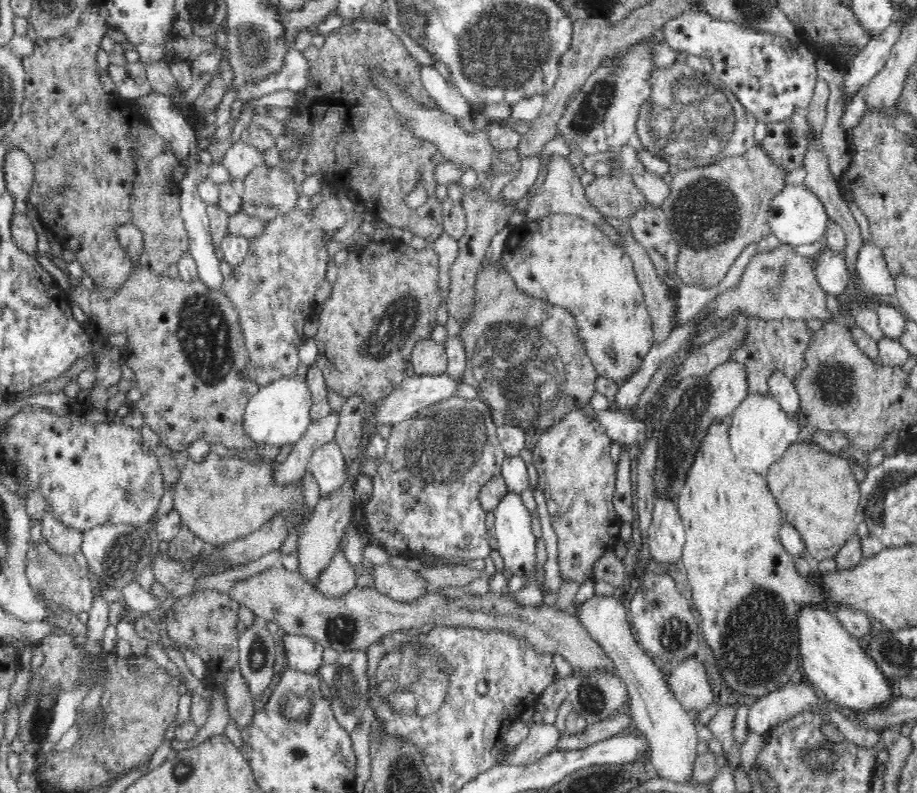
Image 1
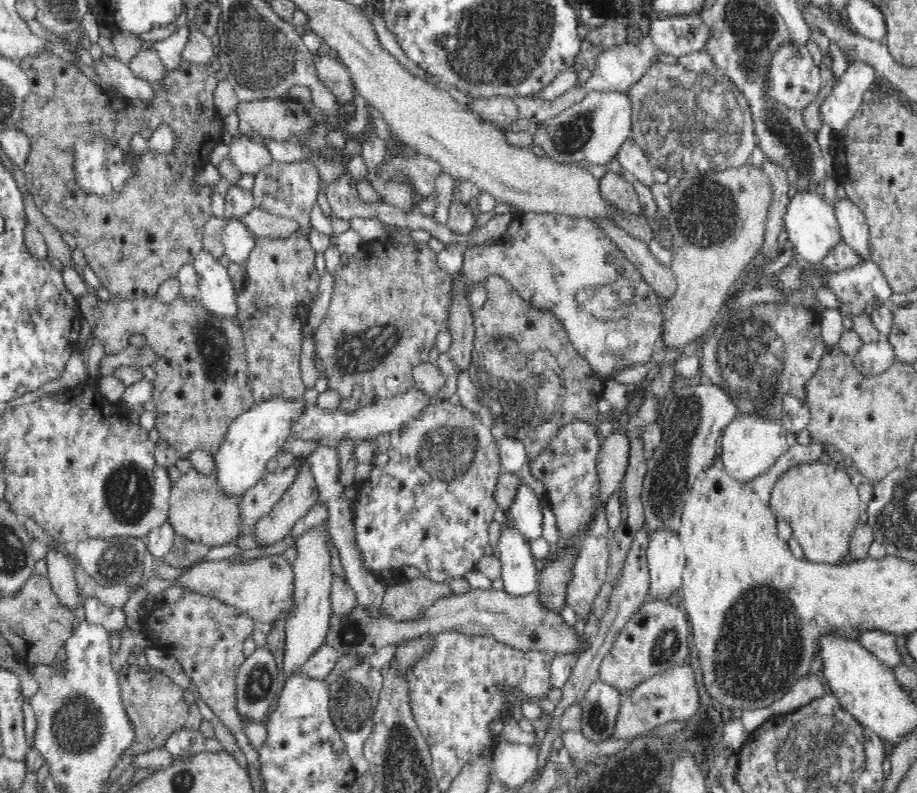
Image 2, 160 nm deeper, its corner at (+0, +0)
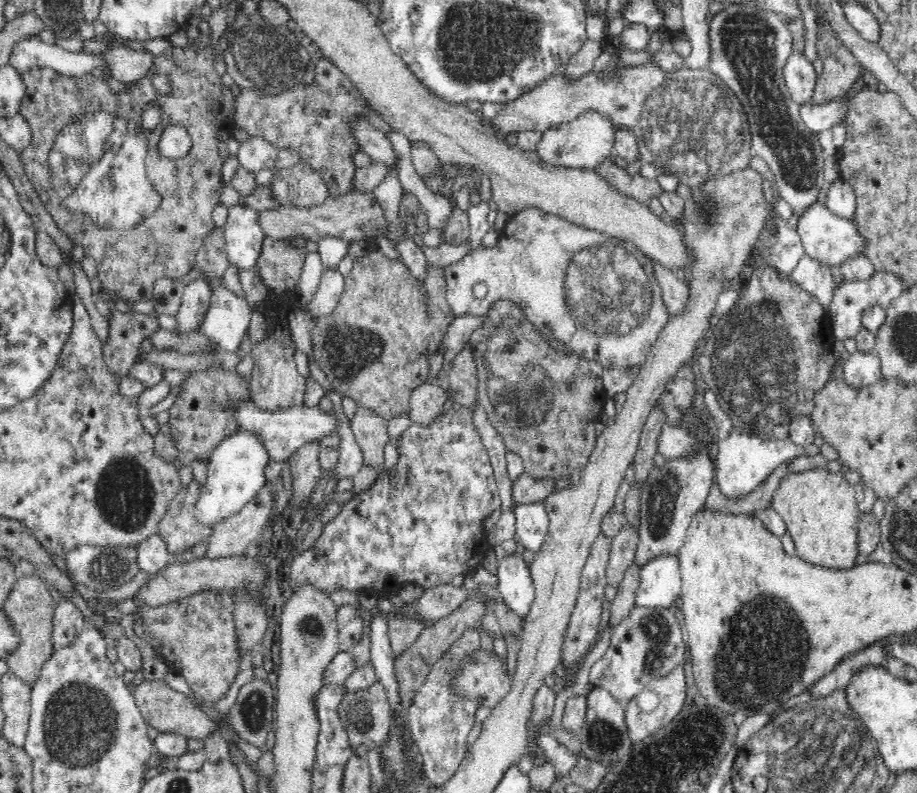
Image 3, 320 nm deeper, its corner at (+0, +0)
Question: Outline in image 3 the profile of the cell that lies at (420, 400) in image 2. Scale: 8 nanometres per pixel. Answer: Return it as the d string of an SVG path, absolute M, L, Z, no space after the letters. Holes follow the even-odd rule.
M253 401L248 405L241 404L236 415L236 423L238 423L238 428L244 427L244 429L260 433L262 435L260 439L264 439L271 460L281 464L286 462L300 446L316 442L316 440L326 438L332 432L340 430L340 418L332 410L326 412L326 410L320 410L318 406L302 405L270 413L260 411L260 408L256 407Z

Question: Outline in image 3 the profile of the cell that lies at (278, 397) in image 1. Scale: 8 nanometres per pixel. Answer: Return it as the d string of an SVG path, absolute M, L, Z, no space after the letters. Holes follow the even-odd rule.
M240 427L223 438L208 458L207 482L202 485L196 502L196 519L215 526L218 521L240 510L250 502L266 482L266 466L271 461L270 453L260 433Z

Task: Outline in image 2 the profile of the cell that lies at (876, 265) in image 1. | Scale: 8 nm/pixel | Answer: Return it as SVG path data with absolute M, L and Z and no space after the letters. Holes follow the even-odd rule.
M848 198L838 200L833 208L843 241L850 245L862 263L872 261L870 229L863 212Z

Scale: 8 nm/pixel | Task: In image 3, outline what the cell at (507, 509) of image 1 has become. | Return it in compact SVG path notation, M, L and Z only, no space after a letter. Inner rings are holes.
M519 551L499 562L497 587L508 606L525 618L535 597L535 586L530 565L521 558Z

